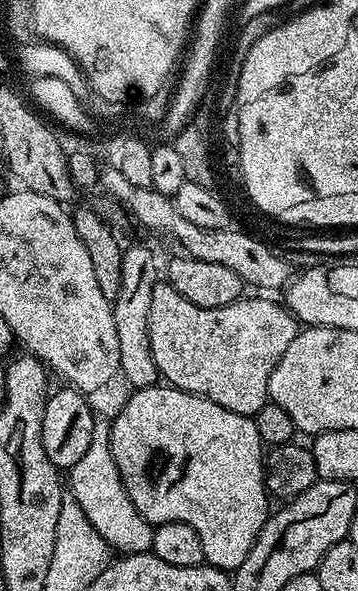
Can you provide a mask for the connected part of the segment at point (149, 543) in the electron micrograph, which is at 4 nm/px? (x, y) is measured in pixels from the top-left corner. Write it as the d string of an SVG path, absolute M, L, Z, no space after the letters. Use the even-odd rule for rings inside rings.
M96 419L92 428L91 443L86 453L68 471L67 486L70 495L79 502L88 521L95 526L112 549L116 551L119 549L120 553L128 555L150 551L153 547L154 525L147 523L131 502L118 467L115 466L114 456L110 452L109 436L110 421Z

